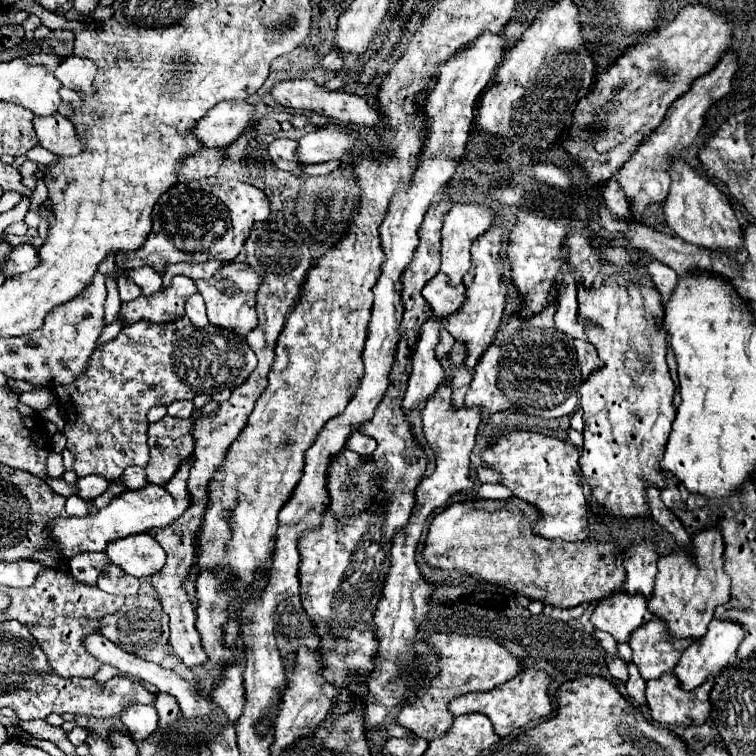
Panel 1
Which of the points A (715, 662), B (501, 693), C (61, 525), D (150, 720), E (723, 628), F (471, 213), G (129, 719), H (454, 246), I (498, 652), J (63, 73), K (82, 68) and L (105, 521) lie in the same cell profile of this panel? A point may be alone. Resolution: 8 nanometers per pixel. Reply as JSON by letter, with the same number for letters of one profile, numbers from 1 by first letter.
{"A":1,"B":2,"C":3,"D":4,"E":1,"F":5,"G":4,"H":5,"I":6,"J":7,"K":7,"L":3}

